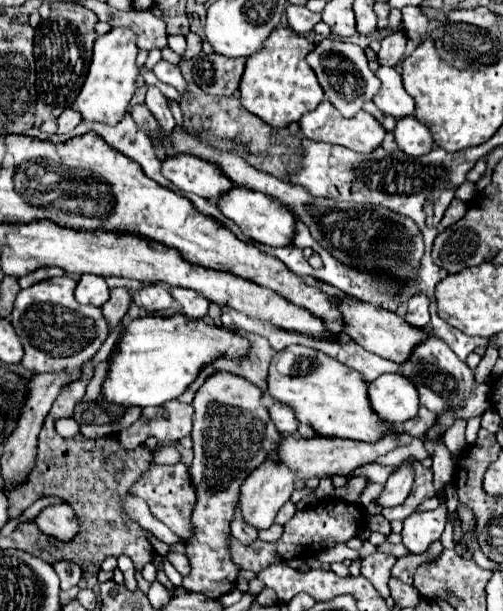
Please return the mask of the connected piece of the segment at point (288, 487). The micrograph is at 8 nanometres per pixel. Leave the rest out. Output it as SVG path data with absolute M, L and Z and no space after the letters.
M273 454L241 484L239 508L243 520L257 528L269 528L279 508L291 498L295 490L295 478L285 466L273 466Z

